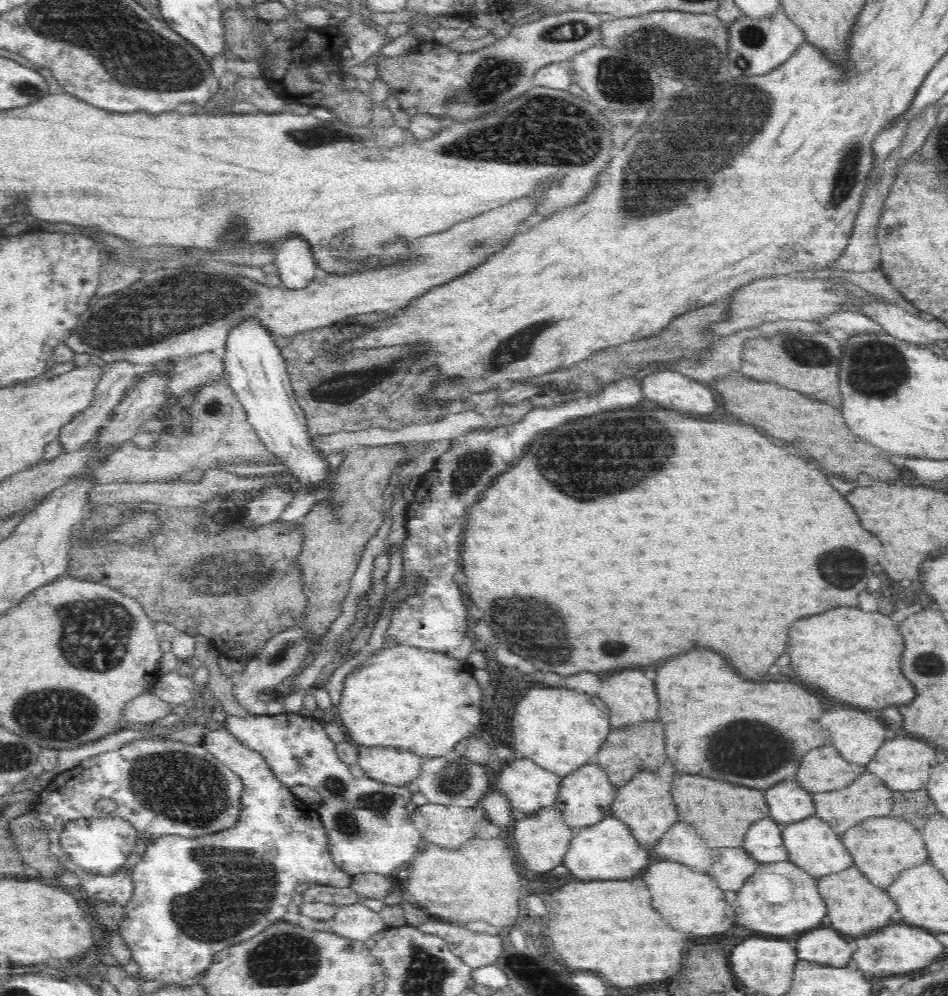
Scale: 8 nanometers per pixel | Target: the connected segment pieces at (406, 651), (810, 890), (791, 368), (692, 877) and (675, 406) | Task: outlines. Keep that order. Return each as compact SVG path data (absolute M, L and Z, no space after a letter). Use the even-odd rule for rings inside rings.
M398 644L376 650L364 659L343 682L341 700L335 708L340 714L347 740L358 747L392 747L410 751L423 758L444 757L446 753L480 722L482 688L470 672L462 670L462 662L449 654L428 649L408 648Z
M789 860L760 864L758 871L748 878L748 882L738 892L736 922L770 936L790 936L802 930L818 928L820 920L826 916L826 906L818 894L816 884L816 878Z
M824 332L778 333L768 338L748 339L744 342L739 371L745 377L764 382L776 382L806 395L814 396L837 409L842 409L839 390L838 362L842 358L840 341Z
M664 860L648 868L648 872L644 874L644 882L652 894L654 908L676 930L694 932L696 936L708 936L726 932L734 924L734 912L724 900L724 894L718 888L716 880L702 872L694 872L682 864Z
M662 370L641 380L642 395L658 405L682 414L708 414L720 410L711 387L672 370Z

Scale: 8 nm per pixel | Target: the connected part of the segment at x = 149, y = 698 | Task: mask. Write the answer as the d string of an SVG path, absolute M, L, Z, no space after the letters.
M146 691L126 703L122 711L122 722L126 726L143 727L172 713L173 707L151 691Z

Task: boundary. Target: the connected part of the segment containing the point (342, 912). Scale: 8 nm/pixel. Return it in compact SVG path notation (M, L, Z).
M360 902L340 908L332 920L335 923L332 932L356 941L366 941L367 939L372 938L376 932L380 932L380 930L386 928L385 923L382 921L379 914L373 912L370 908L367 908Z

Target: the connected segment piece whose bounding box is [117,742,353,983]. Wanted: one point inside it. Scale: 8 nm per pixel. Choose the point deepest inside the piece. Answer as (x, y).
(181, 915)

